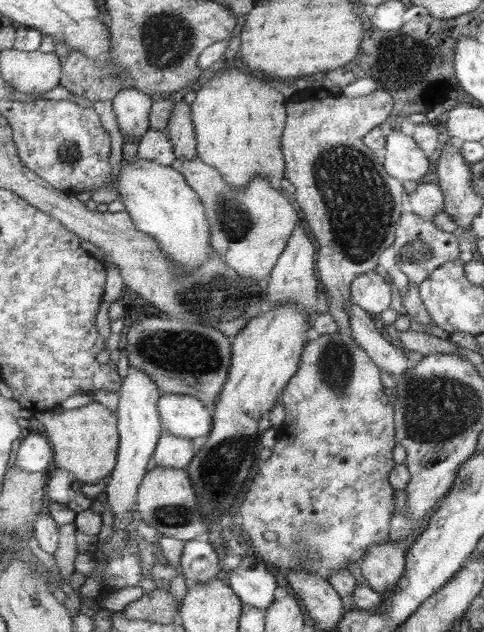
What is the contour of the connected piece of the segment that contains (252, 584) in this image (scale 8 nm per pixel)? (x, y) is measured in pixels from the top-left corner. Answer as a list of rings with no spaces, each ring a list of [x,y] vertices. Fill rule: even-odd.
[[[256,554],[249,555],[242,559],[241,565],[229,573],[228,584],[239,594],[243,603],[253,605],[257,609],[267,610],[275,603],[275,589],[277,579],[273,571],[267,567],[265,561],[261,561]]]

